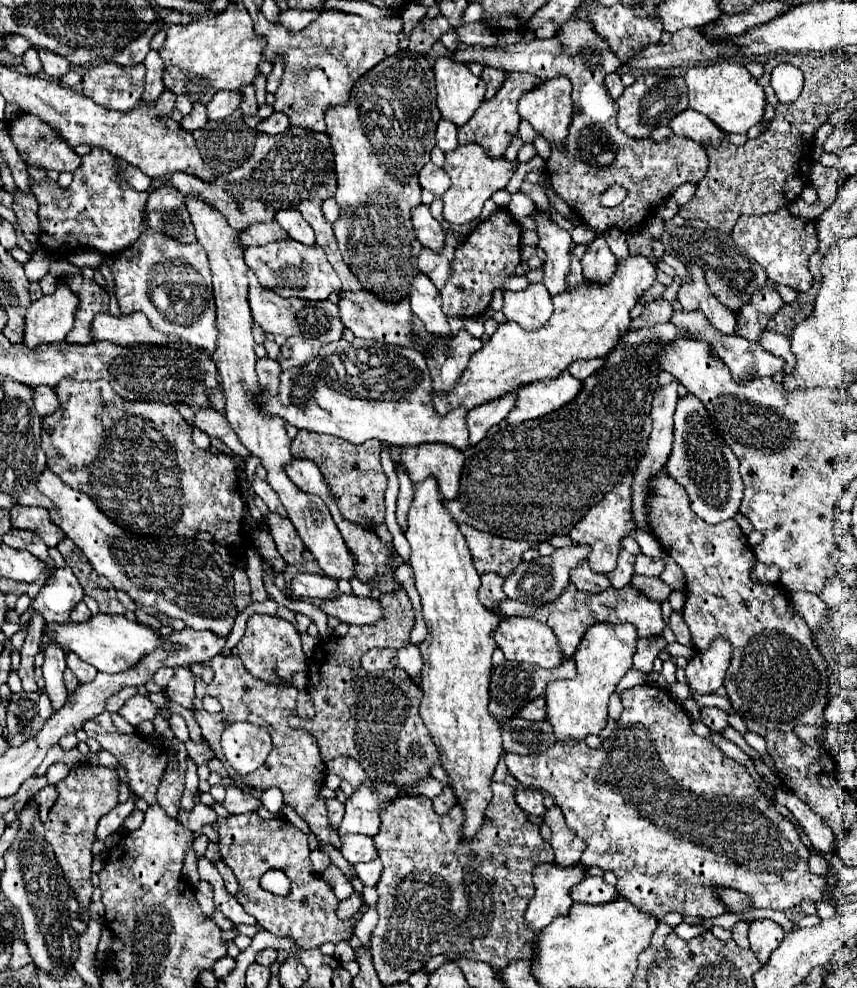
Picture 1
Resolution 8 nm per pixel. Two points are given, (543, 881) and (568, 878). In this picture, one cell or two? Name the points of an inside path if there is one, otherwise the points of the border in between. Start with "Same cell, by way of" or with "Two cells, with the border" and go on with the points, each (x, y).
Same cell, by way of (557, 883)

